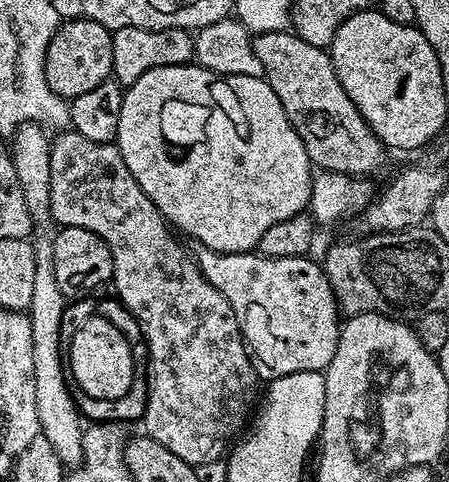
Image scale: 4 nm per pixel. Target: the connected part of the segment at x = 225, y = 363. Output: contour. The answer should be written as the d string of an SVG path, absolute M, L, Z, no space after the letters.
M75 131L67 132L62 134L57 141L55 138L51 142L50 207L52 212L50 217L53 222L56 220L57 226L60 227L69 225L70 227L82 227L86 231L94 231L94 235L98 235L98 239L102 239L110 247L110 255L112 256L111 288L116 288L113 289L115 296L119 297L120 302L126 307L130 307L130 311L138 319L138 323L146 335L146 343L150 347L150 391L148 392L146 411L142 418L143 432L166 447L171 454L178 455L180 459L185 460L190 465L209 465L212 461L221 460L225 456L226 450L233 444L234 438L245 428L244 420L247 419L248 412L250 412L250 417L258 401L256 368L252 365L248 347L240 333L240 324L234 315L234 307L230 307L230 303L226 303L226 295L222 295L222 291L218 291L218 287L214 287L205 279L202 271L196 266L196 260L192 258L191 252L187 248L183 249L176 242L177 234L165 221L158 211L158 207L154 207L154 203L148 198L146 191L142 191L142 187L138 187L138 179L134 179L134 175L130 175L130 167L126 167L126 159L122 159L120 148L112 141L95 141L94 139L86 139L86 135L78 135Z

